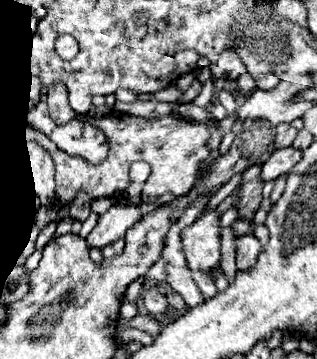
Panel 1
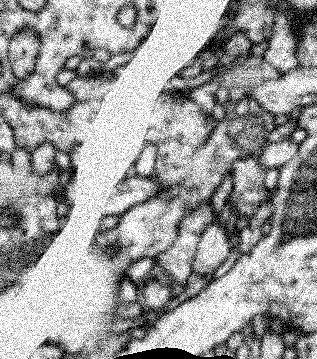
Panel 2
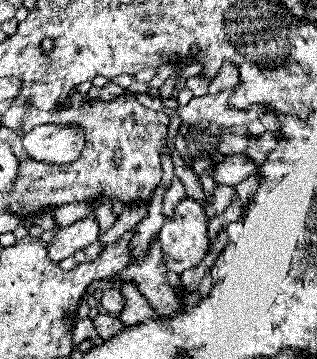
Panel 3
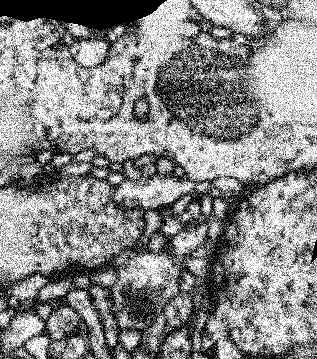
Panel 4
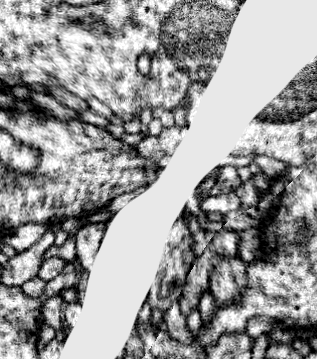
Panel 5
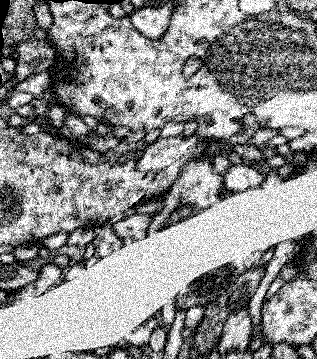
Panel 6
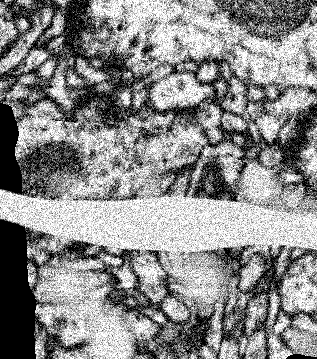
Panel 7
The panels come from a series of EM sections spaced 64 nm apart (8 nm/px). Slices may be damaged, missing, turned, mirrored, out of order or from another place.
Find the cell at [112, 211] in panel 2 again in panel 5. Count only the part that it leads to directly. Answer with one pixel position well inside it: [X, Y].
[24, 267]

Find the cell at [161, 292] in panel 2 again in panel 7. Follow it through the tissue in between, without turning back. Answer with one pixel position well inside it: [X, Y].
[176, 310]

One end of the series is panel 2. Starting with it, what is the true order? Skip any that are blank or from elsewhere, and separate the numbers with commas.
2, 1, 3, 5, 4, 6, 7

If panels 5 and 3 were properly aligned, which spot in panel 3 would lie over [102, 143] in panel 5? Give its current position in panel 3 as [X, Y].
[133, 108]

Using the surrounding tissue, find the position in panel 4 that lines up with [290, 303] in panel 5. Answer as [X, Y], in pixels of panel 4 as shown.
[258, 334]

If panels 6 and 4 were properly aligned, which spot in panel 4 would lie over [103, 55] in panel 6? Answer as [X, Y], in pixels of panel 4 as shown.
[49, 90]

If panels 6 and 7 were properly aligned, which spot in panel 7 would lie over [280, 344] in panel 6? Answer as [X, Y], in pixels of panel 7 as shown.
[301, 314]

